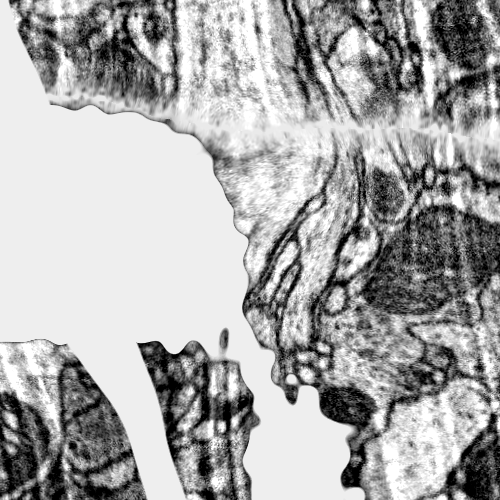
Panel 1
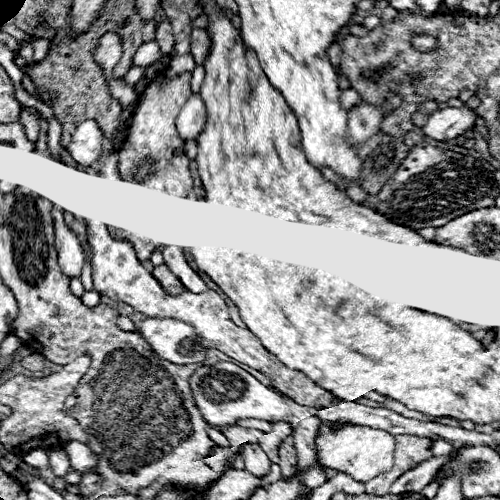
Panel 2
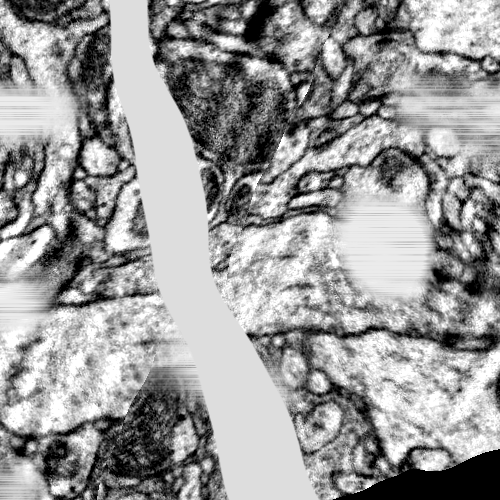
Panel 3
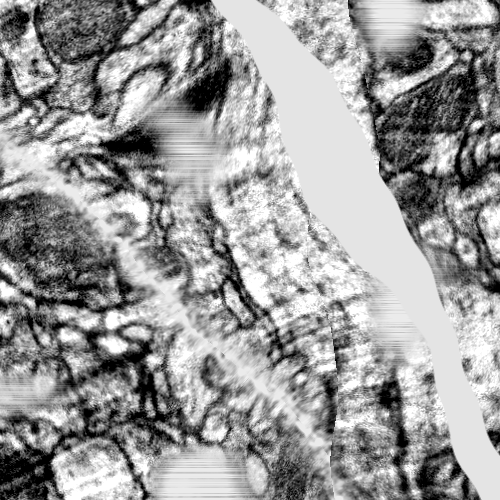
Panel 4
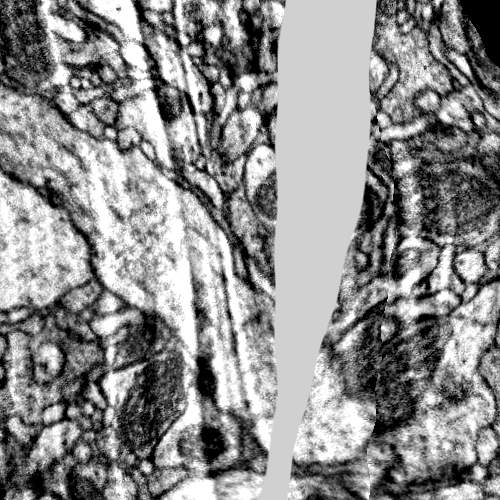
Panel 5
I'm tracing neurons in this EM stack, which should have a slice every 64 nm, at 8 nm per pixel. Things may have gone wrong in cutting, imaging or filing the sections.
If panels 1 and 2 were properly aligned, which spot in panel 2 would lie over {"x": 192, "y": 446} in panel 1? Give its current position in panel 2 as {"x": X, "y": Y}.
{"x": 142, "y": 32}

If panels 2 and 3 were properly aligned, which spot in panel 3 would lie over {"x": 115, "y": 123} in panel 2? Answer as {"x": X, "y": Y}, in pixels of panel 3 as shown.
{"x": 439, "y": 167}

